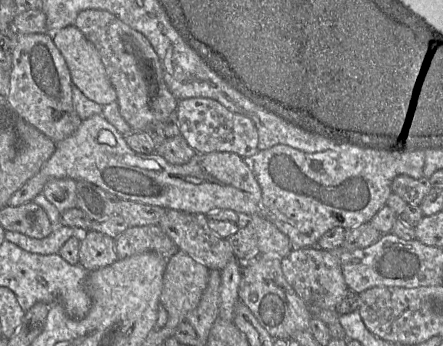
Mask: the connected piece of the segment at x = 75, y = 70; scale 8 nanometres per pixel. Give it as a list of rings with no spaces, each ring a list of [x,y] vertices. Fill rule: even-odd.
[[[77,27],[60,29],[52,39],[66,61],[72,82],[88,99],[102,106],[116,101],[99,52]]]

